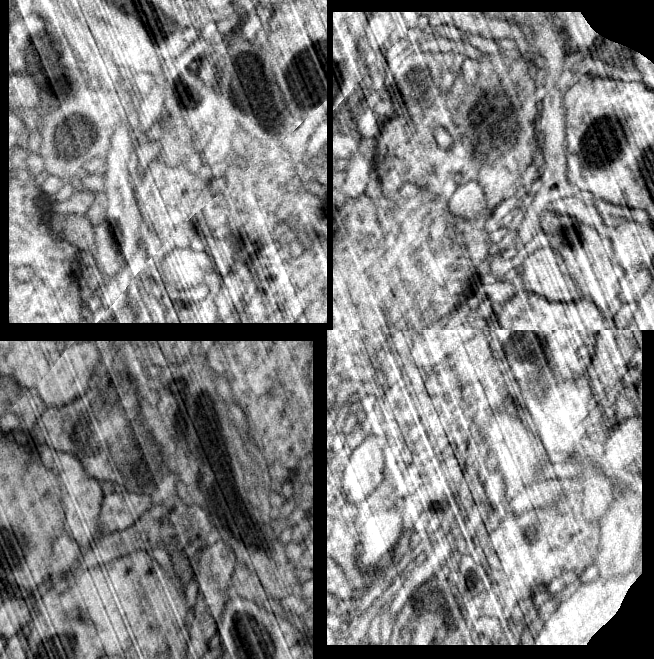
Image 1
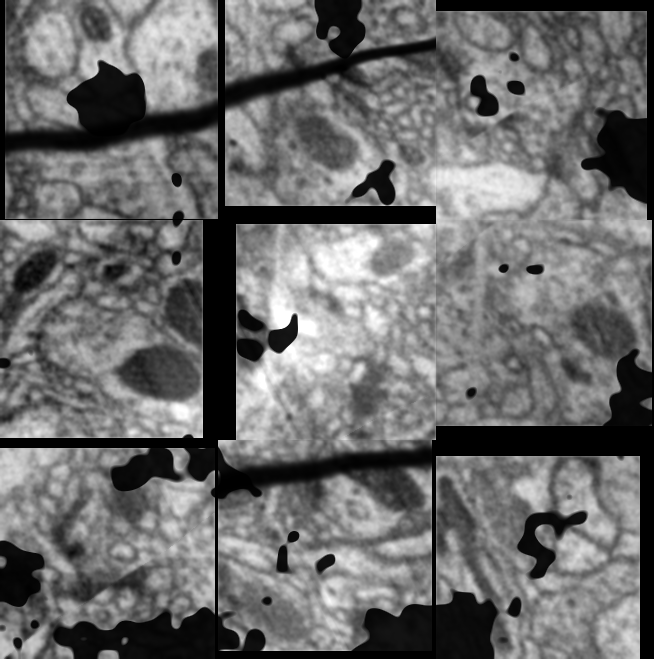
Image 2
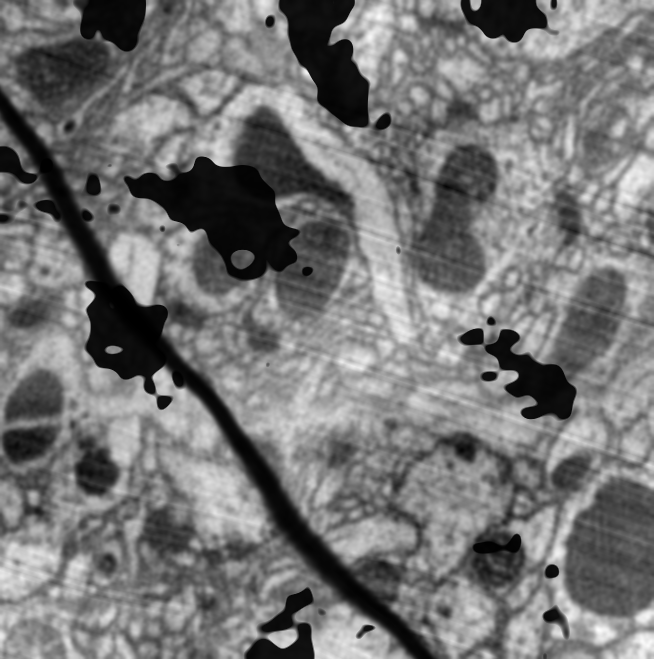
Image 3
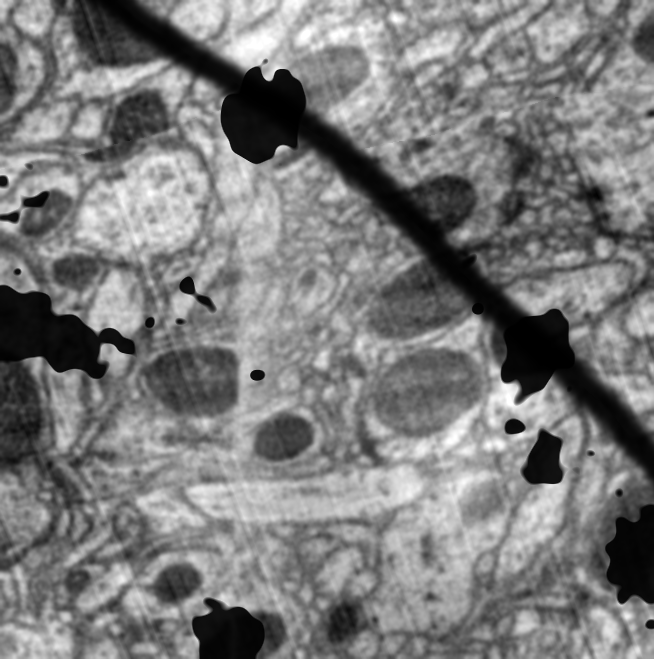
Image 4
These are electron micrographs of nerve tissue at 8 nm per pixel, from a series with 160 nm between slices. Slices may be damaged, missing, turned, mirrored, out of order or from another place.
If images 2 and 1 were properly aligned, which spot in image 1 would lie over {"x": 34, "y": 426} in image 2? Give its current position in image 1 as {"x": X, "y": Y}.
{"x": 406, "y": 68}

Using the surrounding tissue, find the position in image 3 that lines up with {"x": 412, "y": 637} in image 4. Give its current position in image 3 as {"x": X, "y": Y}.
{"x": 34, "y": 237}

